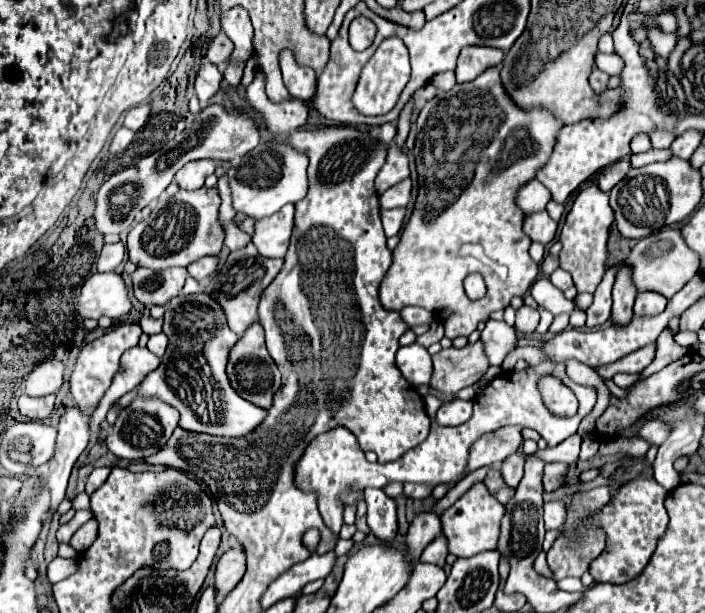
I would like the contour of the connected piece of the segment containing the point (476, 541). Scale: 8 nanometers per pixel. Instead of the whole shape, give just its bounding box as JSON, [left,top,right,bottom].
[443,483,505,557]

